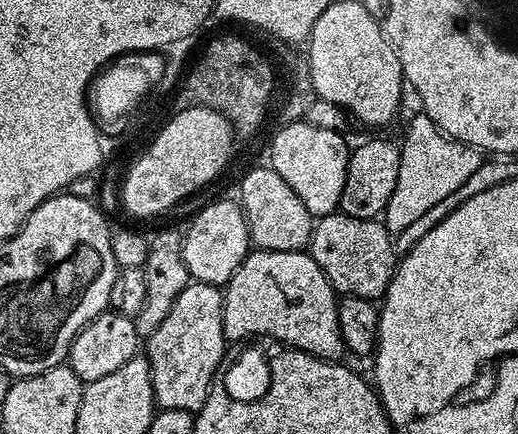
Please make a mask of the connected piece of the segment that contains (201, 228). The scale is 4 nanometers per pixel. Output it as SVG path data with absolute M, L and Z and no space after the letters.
M235 200L212 201L192 221L188 233L183 234L184 262L192 281L201 281L221 287L238 271L238 267L248 258L250 238L248 220L244 218L244 210Z

